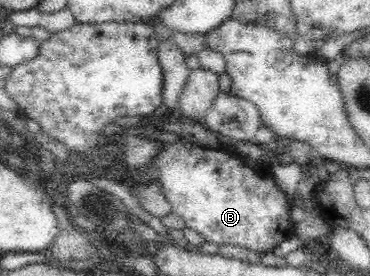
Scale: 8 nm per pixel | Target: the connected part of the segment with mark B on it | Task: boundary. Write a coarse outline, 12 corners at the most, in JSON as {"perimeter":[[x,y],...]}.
{"perimeter":[[181,137],[145,166],[204,242],[295,234],[271,164]]}

